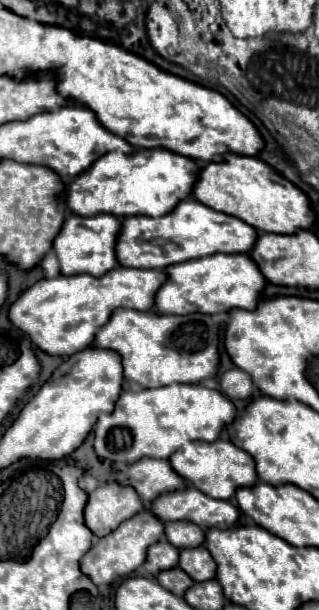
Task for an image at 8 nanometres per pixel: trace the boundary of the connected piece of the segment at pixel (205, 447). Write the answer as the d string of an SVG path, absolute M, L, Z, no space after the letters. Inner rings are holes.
M217 439L213 443L189 441L169 457L169 463L173 471L181 475L189 485L215 499L229 499L237 487L251 487L251 483L257 483L255 461L251 459L251 455L247 455L243 449L235 447L227 439ZM217 495L229 495L229 497L217 497Z

